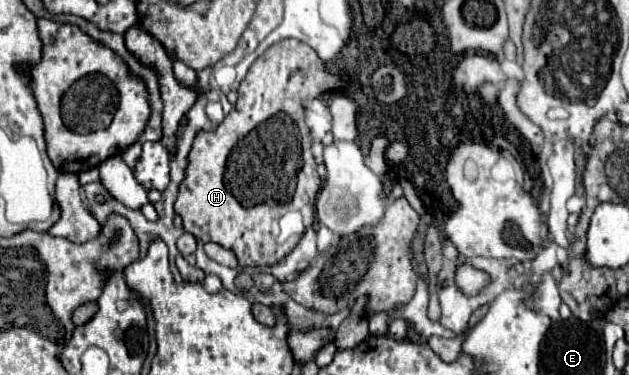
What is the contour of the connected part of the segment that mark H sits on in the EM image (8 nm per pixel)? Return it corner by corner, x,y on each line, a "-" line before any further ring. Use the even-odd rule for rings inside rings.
282,40
256,58
238,88
238,102
234,104
236,108
220,122
216,130
200,130
192,142
184,180
174,202
174,208
182,216
184,230
188,234
192,234
196,240
216,242
224,248
230,248
236,254
240,266
276,264
298,244
302,236
282,238
278,234
278,224
280,218
288,212
300,214
304,228
312,226
314,222
314,200
322,186
322,180
318,176
316,160
310,150
312,136
304,124
302,102
306,88
310,88
310,96
320,96
324,92
324,82
332,82
332,88
344,88
344,78
326,72
318,54
300,40
-
270,140
276,144
272,152
268,152

